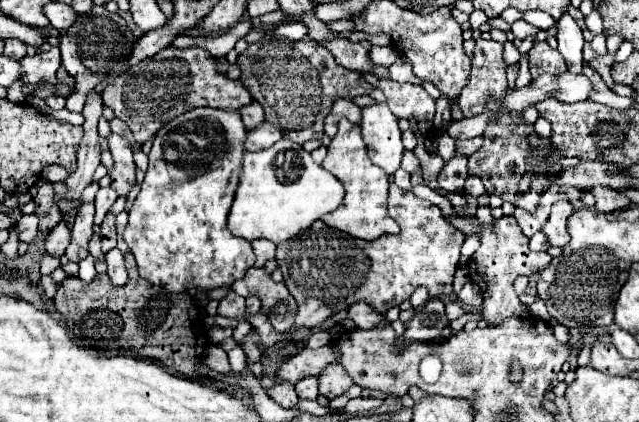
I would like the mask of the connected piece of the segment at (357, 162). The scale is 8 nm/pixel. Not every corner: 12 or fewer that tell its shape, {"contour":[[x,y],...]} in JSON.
{"contour":[[341,119],[321,165],[345,199],[323,221],[371,241],[397,233],[387,175]]}

